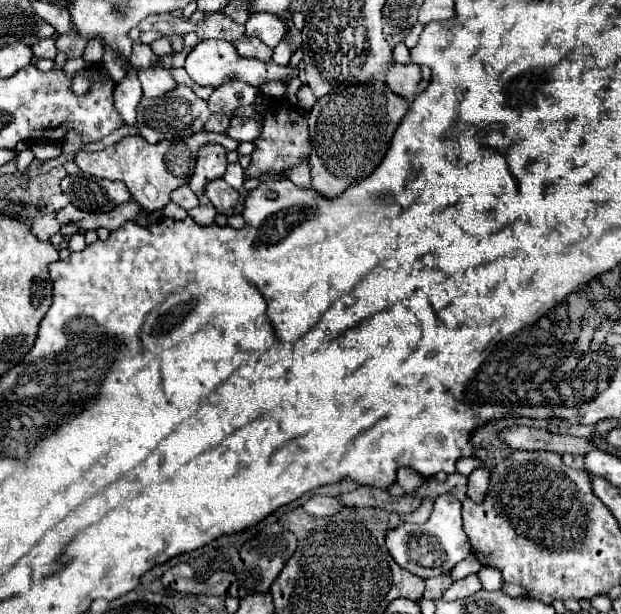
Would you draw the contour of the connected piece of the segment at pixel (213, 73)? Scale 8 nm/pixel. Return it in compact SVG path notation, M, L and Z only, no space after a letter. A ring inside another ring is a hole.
M202 40L202 42L198 42L196 48L188 54L184 68L196 84L214 86L214 88L218 88L230 80L242 80L254 88L260 88L266 82L274 82L274 80L288 82L292 76L298 76L298 68L278 66L276 62L262 62L256 58L242 58L236 52L236 48L226 40Z

